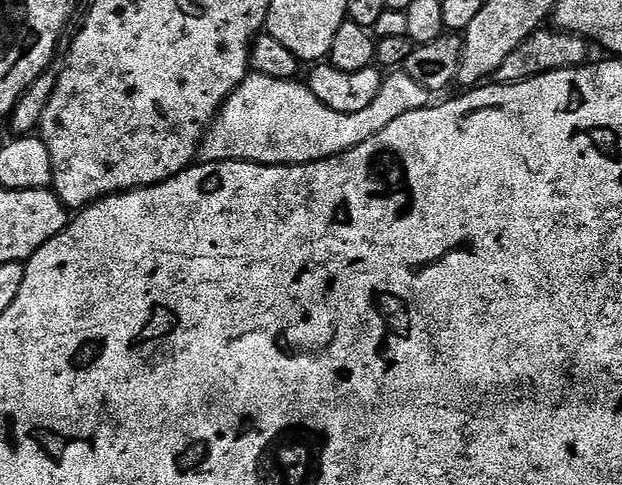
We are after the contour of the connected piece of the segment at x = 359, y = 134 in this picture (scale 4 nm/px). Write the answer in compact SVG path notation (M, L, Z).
M401 69L382 78L379 97L360 113L335 113L335 109L327 109L304 82L251 73L222 105L221 114L205 134L199 155L206 163L222 163L228 159L266 163L268 167L314 163L363 145L363 141L375 137L375 133L383 133L383 129L403 117L403 113L423 109L430 103L429 90L419 85L419 81L411 81Z

